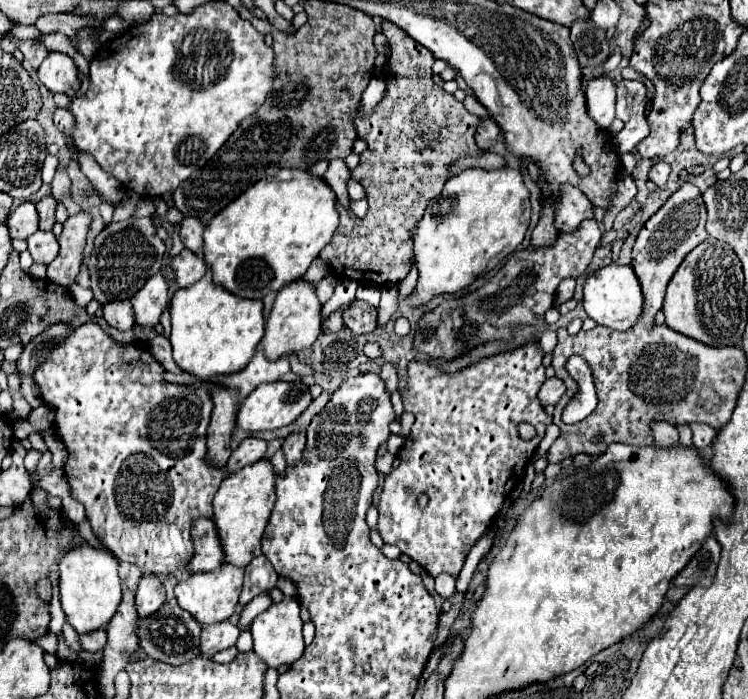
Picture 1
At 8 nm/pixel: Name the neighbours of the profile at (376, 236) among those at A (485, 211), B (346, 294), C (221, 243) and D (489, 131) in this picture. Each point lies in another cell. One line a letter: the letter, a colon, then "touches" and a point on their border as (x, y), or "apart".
A: touches (420, 217)
B: touches (348, 278)
C: touches (335, 230)
D: touches (474, 137)

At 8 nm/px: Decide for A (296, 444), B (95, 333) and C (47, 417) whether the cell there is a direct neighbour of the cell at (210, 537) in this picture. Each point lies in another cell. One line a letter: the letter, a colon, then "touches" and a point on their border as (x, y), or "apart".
A: apart
B: touches (191, 538)
C: apart

